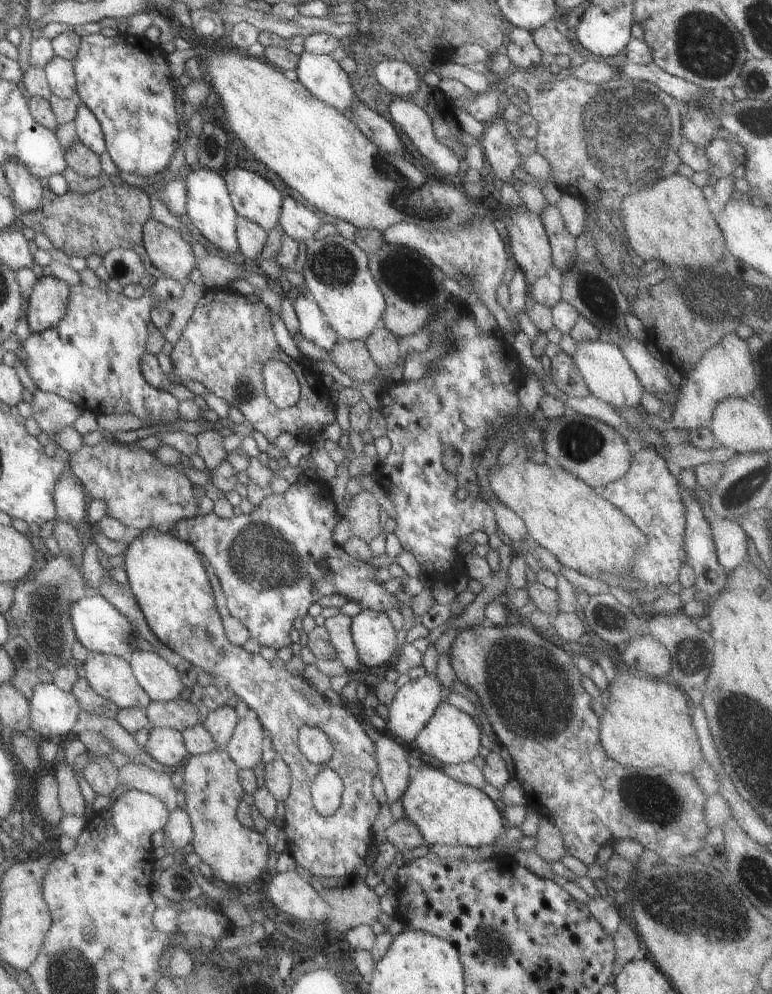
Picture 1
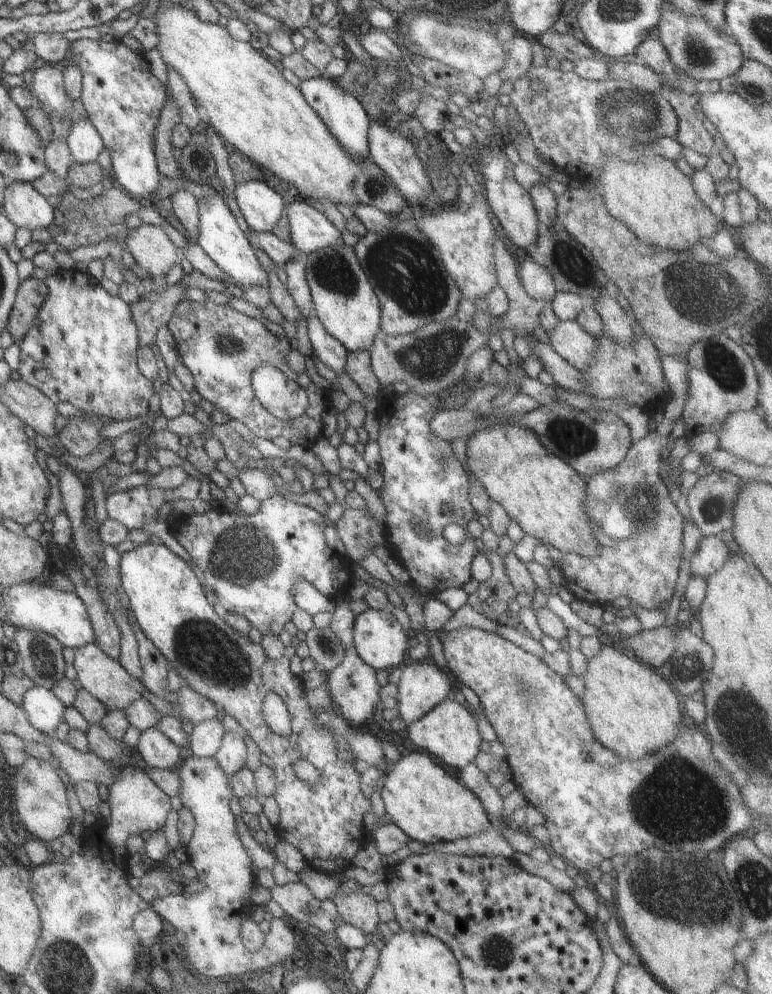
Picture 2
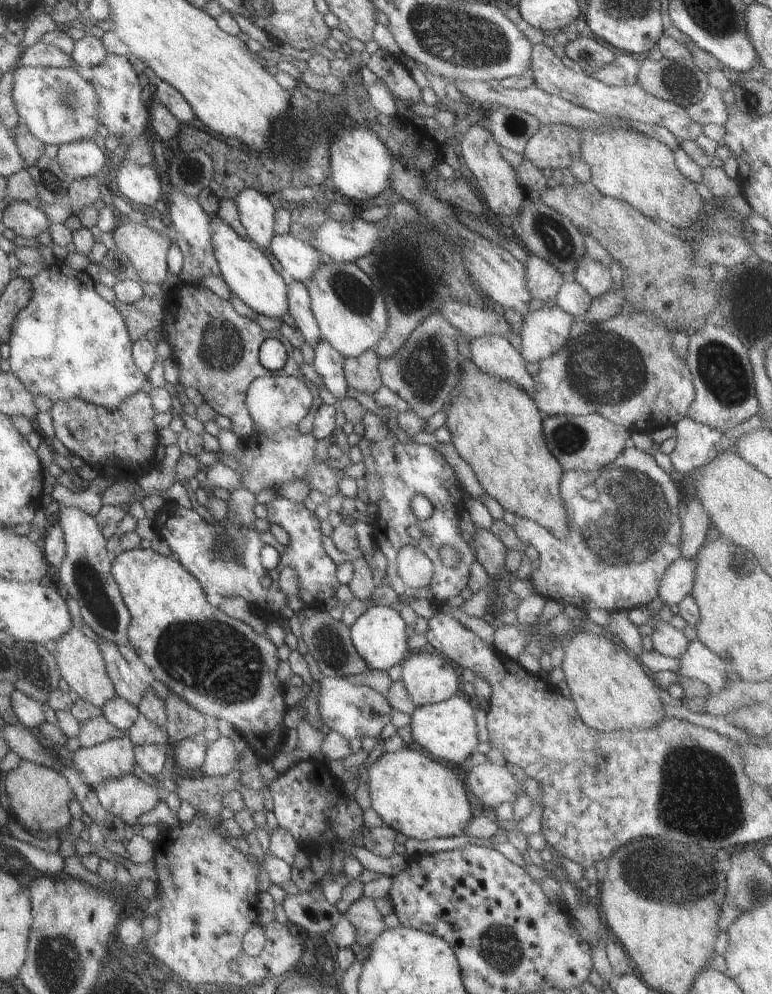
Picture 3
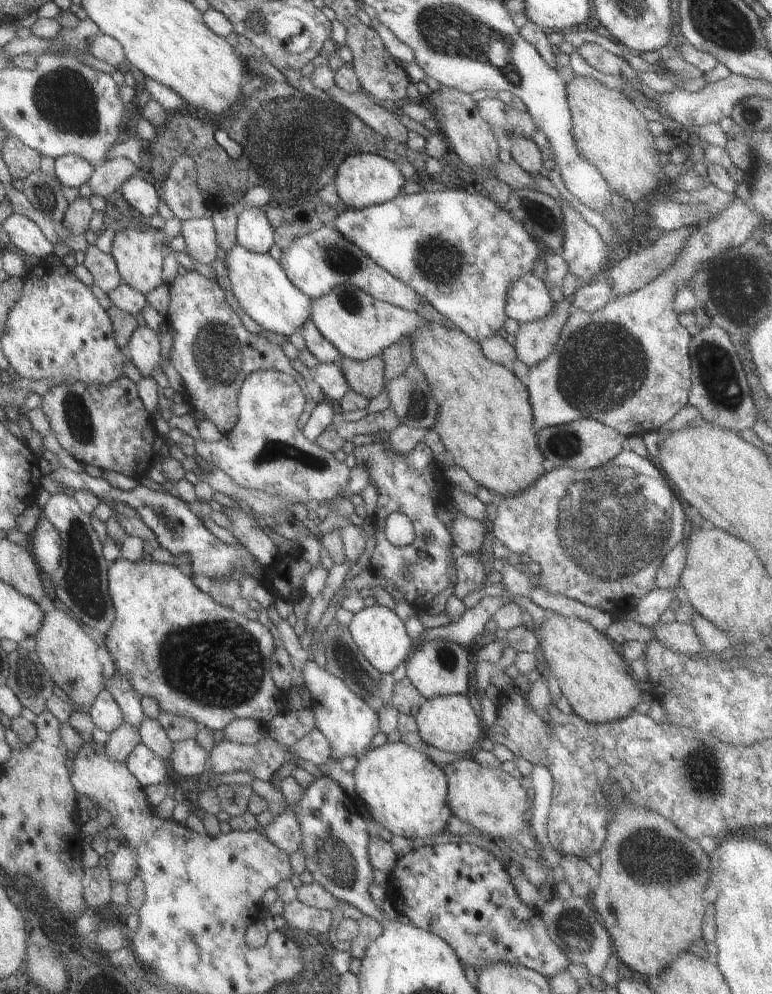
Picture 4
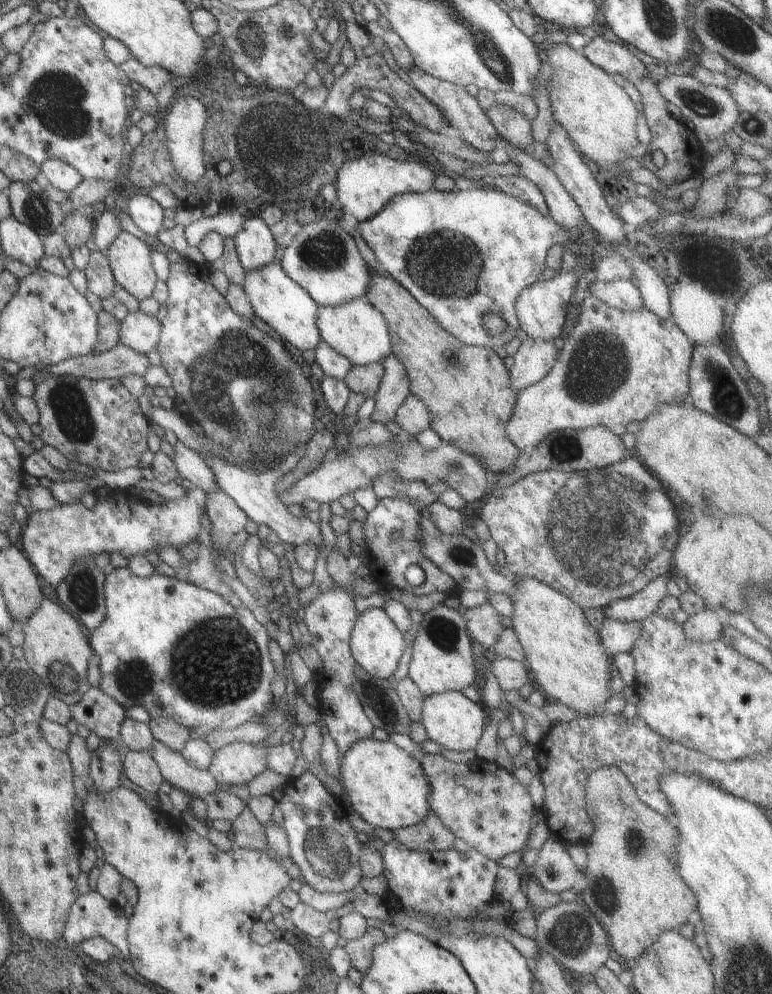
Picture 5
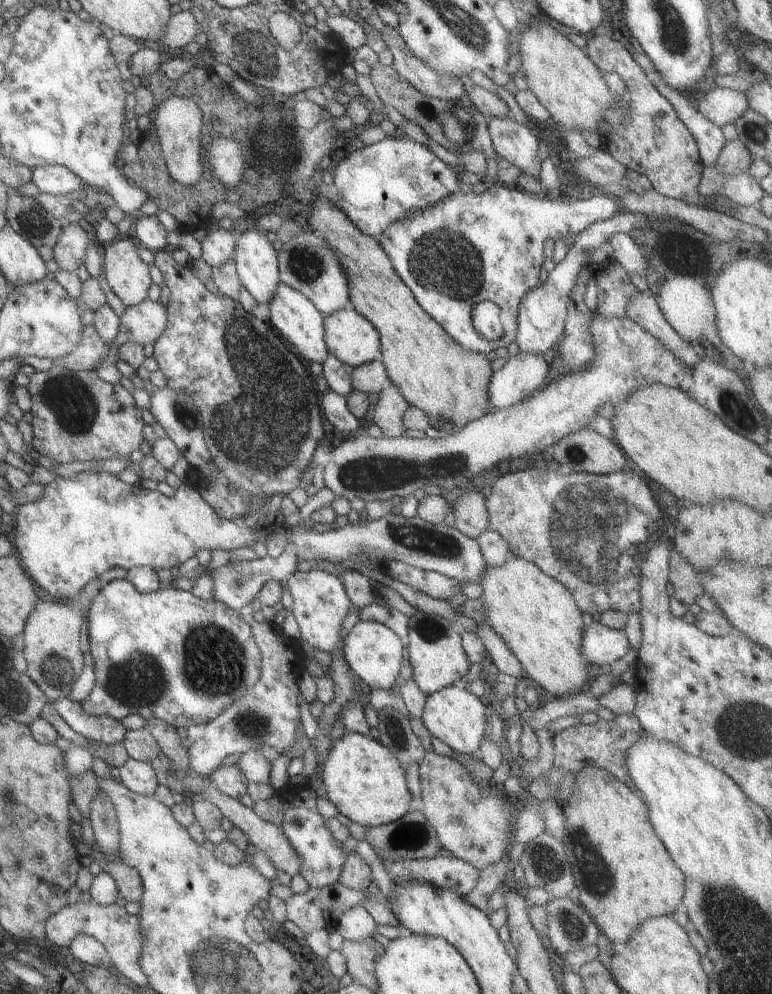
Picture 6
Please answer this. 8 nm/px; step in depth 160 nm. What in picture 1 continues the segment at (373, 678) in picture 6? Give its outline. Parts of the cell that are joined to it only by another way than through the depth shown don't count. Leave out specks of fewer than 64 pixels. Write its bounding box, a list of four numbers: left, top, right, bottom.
[350,609,397,671]

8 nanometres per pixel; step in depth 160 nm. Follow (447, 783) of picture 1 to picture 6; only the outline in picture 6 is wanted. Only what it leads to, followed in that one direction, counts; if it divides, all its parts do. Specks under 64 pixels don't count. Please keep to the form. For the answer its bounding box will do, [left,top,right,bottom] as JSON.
[321,732,411,828]

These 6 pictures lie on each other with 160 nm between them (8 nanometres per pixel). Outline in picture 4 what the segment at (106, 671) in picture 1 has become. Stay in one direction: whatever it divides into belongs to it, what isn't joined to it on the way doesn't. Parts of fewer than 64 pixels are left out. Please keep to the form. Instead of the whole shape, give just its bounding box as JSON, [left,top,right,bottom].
[33,606,106,706]

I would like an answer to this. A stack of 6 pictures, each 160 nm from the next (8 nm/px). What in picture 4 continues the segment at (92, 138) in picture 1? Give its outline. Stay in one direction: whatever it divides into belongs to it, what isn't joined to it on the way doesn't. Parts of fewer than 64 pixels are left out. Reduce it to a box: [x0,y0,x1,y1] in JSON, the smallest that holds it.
[53,154,96,188]

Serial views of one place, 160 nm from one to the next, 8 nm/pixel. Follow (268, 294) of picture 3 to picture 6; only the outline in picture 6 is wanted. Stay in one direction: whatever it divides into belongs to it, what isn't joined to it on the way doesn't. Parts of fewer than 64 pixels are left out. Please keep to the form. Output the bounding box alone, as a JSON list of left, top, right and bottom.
[267,283,328,363]

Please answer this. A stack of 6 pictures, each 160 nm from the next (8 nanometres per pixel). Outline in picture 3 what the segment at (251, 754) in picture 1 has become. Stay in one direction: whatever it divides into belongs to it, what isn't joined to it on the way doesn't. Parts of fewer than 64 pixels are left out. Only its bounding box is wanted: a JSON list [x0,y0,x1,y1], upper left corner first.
[198,734,238,777]

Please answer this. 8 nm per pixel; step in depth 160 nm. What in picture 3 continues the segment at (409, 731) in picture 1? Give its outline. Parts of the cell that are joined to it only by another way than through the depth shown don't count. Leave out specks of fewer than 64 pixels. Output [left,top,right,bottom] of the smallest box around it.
[399,652,461,707]

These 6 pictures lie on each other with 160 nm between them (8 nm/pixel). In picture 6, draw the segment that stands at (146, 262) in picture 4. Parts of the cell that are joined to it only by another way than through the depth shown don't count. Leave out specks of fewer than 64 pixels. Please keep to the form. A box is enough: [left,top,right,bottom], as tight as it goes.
[102,235,152,308]

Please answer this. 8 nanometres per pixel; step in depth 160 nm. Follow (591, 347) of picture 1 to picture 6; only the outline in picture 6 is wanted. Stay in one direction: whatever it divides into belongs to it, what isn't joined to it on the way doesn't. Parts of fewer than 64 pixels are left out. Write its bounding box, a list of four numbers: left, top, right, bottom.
[487,354,547,412]

